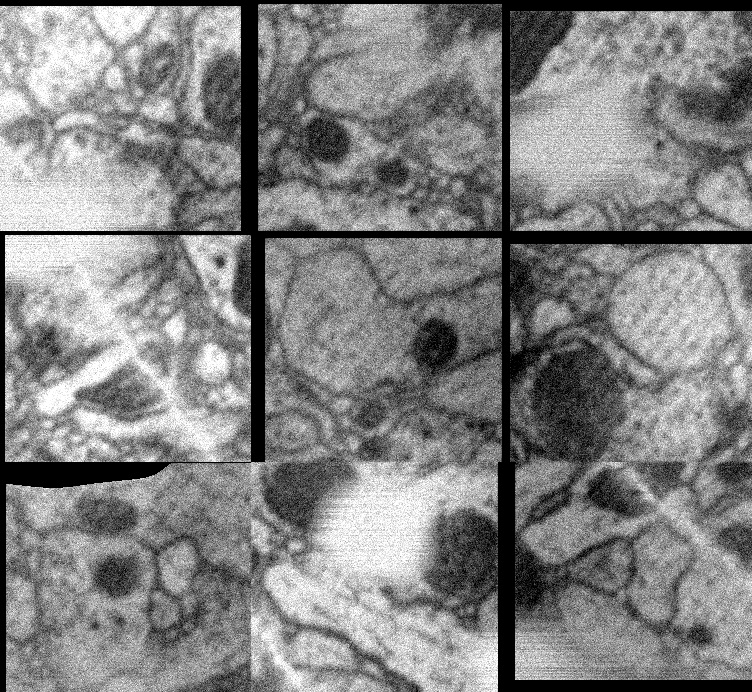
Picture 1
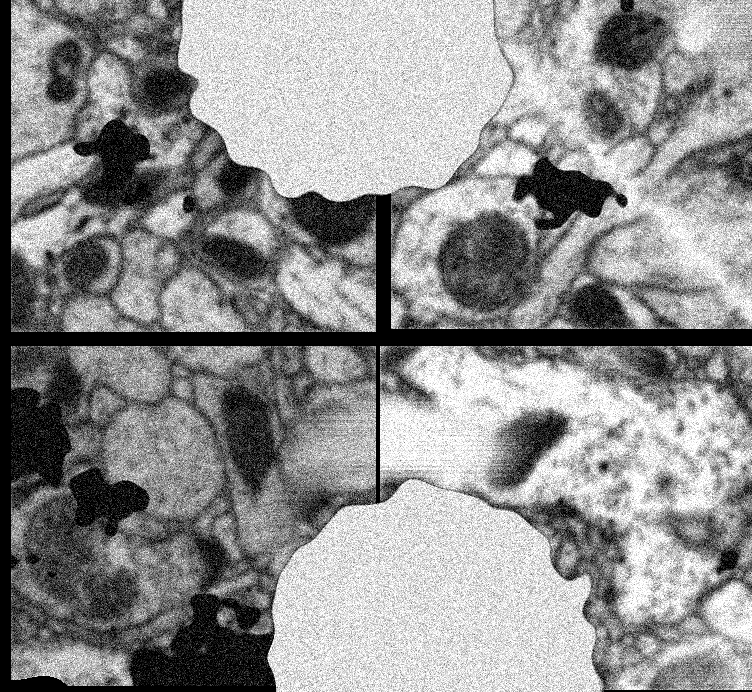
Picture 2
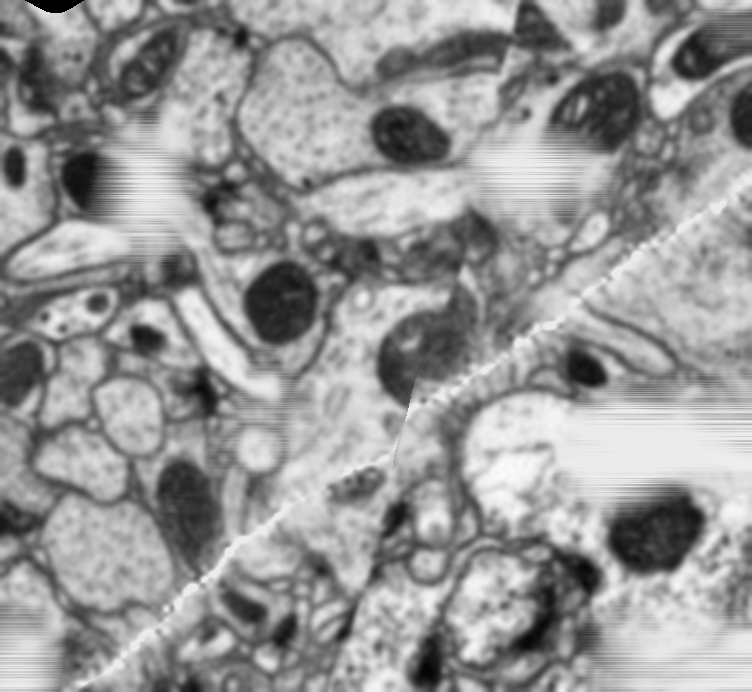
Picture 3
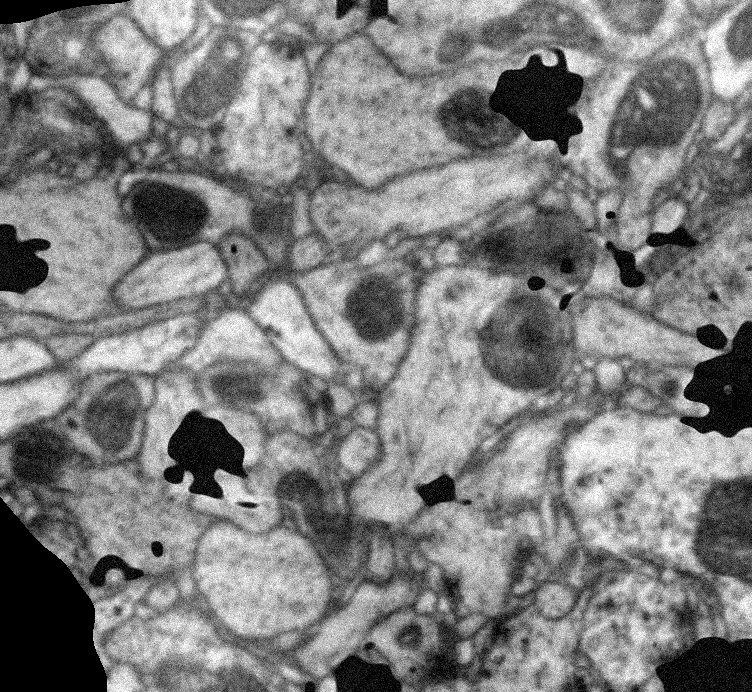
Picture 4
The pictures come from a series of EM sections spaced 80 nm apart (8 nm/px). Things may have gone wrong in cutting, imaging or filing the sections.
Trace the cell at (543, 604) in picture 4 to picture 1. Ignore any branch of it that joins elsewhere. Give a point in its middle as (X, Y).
(211, 362)

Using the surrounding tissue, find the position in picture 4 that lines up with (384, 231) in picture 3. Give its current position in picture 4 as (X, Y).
(467, 220)

